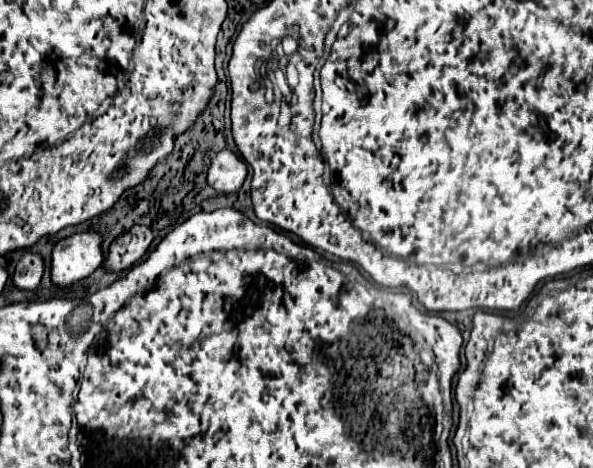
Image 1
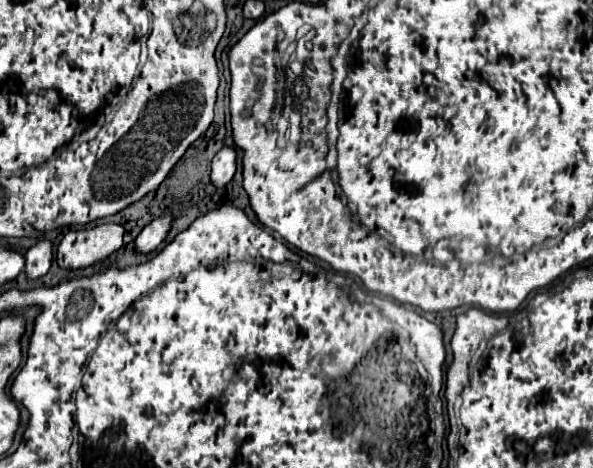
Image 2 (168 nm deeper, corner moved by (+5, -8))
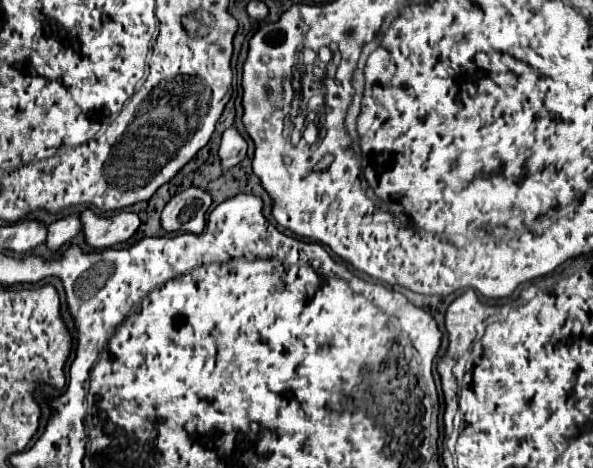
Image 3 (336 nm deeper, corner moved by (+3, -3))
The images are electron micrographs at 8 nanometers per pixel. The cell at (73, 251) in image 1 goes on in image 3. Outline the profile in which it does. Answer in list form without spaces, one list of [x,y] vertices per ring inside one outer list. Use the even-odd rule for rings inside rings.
[[[92,209],[82,211],[82,231],[86,237],[86,243],[96,249],[114,247],[126,239],[130,239],[138,227],[140,217],[132,211],[118,211],[112,215],[98,215]]]

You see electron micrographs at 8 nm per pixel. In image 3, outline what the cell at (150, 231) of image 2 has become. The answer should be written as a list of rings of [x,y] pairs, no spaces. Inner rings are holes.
[[[190,187],[174,195],[162,211],[162,227],[166,231],[190,231],[200,235],[206,223],[206,215],[212,207],[212,195],[206,189]]]

